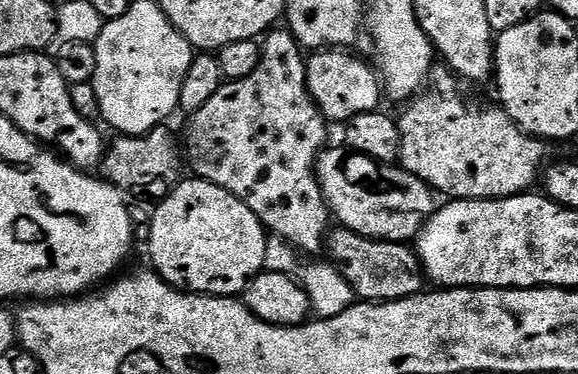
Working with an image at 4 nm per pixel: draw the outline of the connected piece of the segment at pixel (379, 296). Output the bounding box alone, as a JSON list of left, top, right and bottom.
[329,225,425,303]

